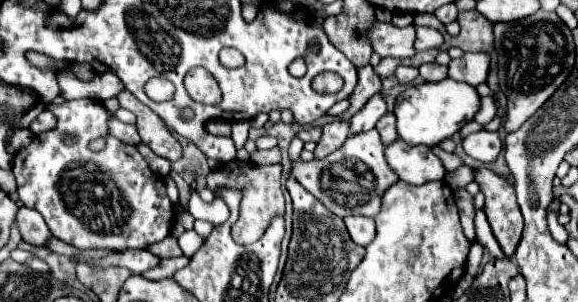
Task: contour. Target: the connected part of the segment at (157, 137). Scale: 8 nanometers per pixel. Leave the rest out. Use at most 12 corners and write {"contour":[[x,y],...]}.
{"contour":[[132,92],[116,98],[136,114],[142,142],[170,162],[182,158],[180,142]]}

